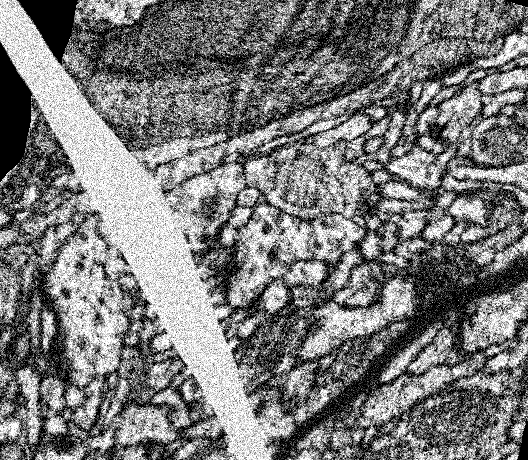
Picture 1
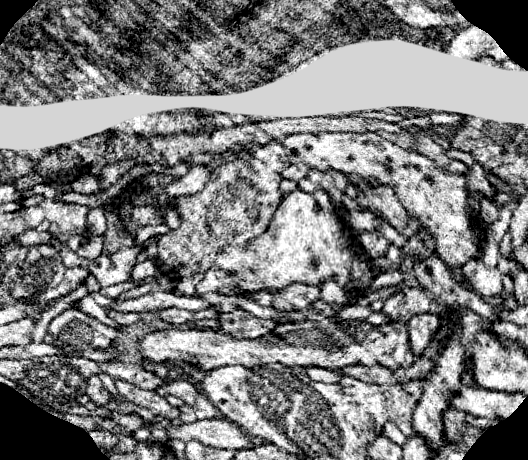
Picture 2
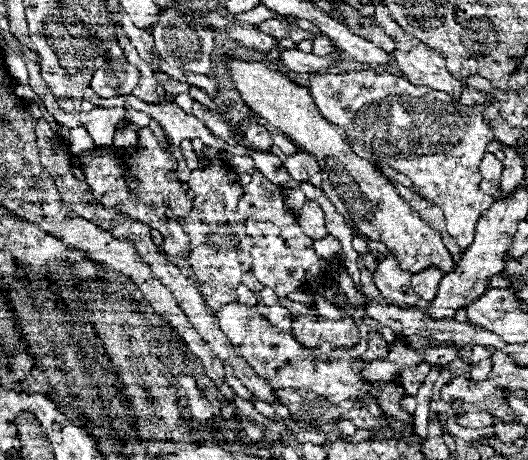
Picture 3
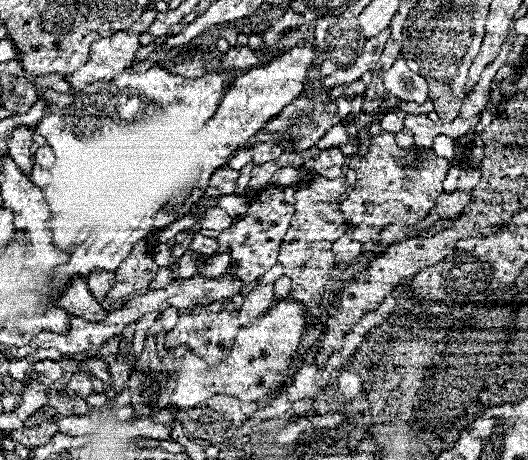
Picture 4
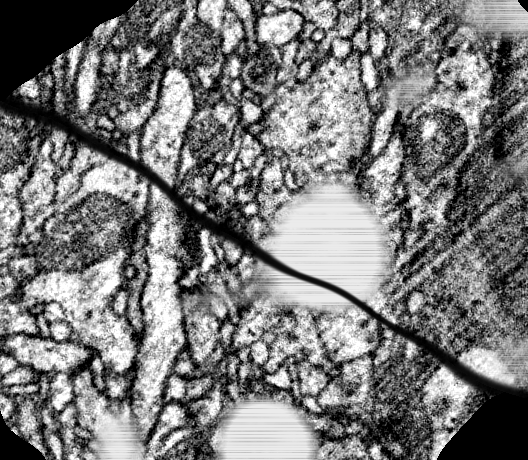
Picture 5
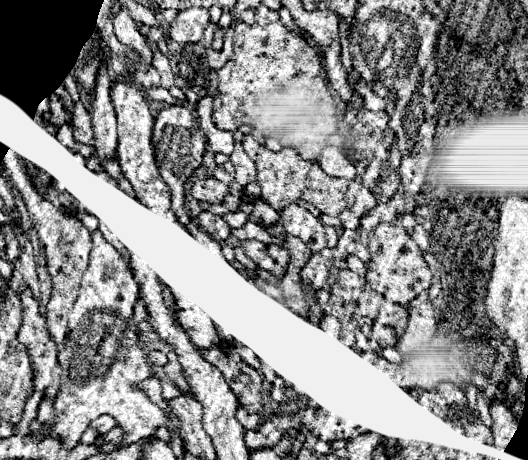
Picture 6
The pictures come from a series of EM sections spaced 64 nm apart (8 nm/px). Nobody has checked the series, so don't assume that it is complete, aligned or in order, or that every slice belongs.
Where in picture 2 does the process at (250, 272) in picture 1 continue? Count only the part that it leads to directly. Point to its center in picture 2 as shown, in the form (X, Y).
(303, 236)

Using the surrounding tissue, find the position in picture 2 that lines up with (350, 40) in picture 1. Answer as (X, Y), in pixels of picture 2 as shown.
(137, 56)

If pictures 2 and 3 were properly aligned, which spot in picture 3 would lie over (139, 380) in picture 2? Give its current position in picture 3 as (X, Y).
(264, 42)

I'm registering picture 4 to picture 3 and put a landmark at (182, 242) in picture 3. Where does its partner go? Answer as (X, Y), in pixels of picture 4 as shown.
(347, 239)

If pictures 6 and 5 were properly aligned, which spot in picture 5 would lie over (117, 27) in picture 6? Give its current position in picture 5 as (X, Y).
(202, 7)

